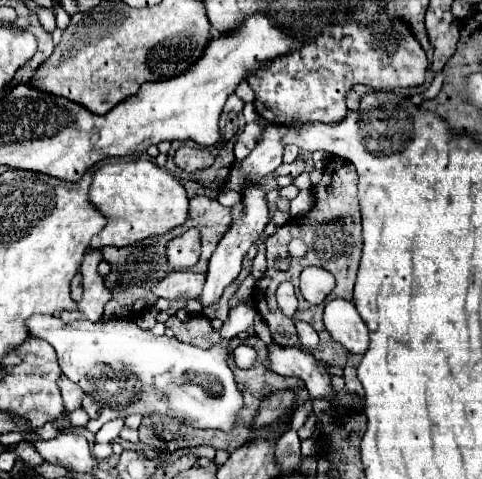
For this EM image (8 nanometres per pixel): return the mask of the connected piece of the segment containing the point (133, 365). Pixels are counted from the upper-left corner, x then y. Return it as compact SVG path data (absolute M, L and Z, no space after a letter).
M239 304L237 308L233 308L229 312L229 320L221 328L221 340L209 350L197 348L193 344L183 344L177 338L169 338L165 334L155 336L149 330L143 330L135 322L127 322L127 320L109 320L109 322L79 320L79 322L65 324L55 316L33 316L27 320L27 328L31 336L43 338L55 348L61 372L71 382L75 382L85 394L97 396L101 400L99 418L93 424L89 424L93 432L97 432L109 420L127 418L131 414L139 414L139 416L161 414L161 416L181 420L193 428L231 432L237 426L237 418L243 410L243 392L239 390L235 376L231 368L227 366L227 356L229 356L227 346L237 334L247 332L247 328L253 326L255 316L257 312L253 310L251 304Z

